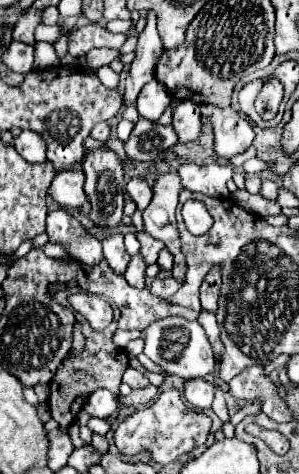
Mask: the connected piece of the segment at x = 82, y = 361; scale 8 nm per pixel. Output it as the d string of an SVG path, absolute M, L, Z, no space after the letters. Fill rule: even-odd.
M114 305L114 318L112 323L102 331L92 330L87 321L80 321L82 333L86 337L85 348L82 353L75 357L66 358L66 361L58 367L58 373L54 377L54 381L50 383L50 413L52 419L56 419L60 423L60 427L68 427L70 423L74 423L76 413L80 407L76 407L76 403L86 401L86 397L90 397L90 393L94 389L106 387L106 389L114 389L114 393L118 395L118 385L122 383L122 375L124 369L128 367L128 357L122 349L118 349L112 343L112 333L118 329L118 320L120 311Z

